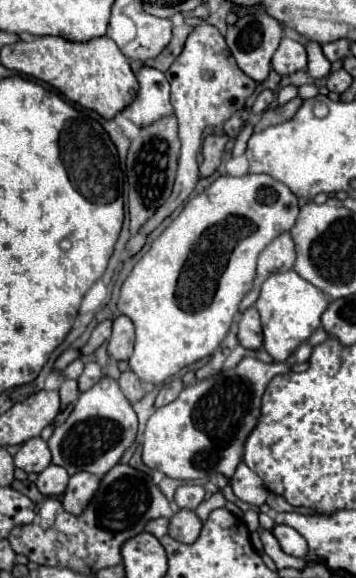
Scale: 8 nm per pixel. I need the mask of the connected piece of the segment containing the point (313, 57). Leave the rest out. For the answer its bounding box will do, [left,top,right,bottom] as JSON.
[306,40,330,78]

